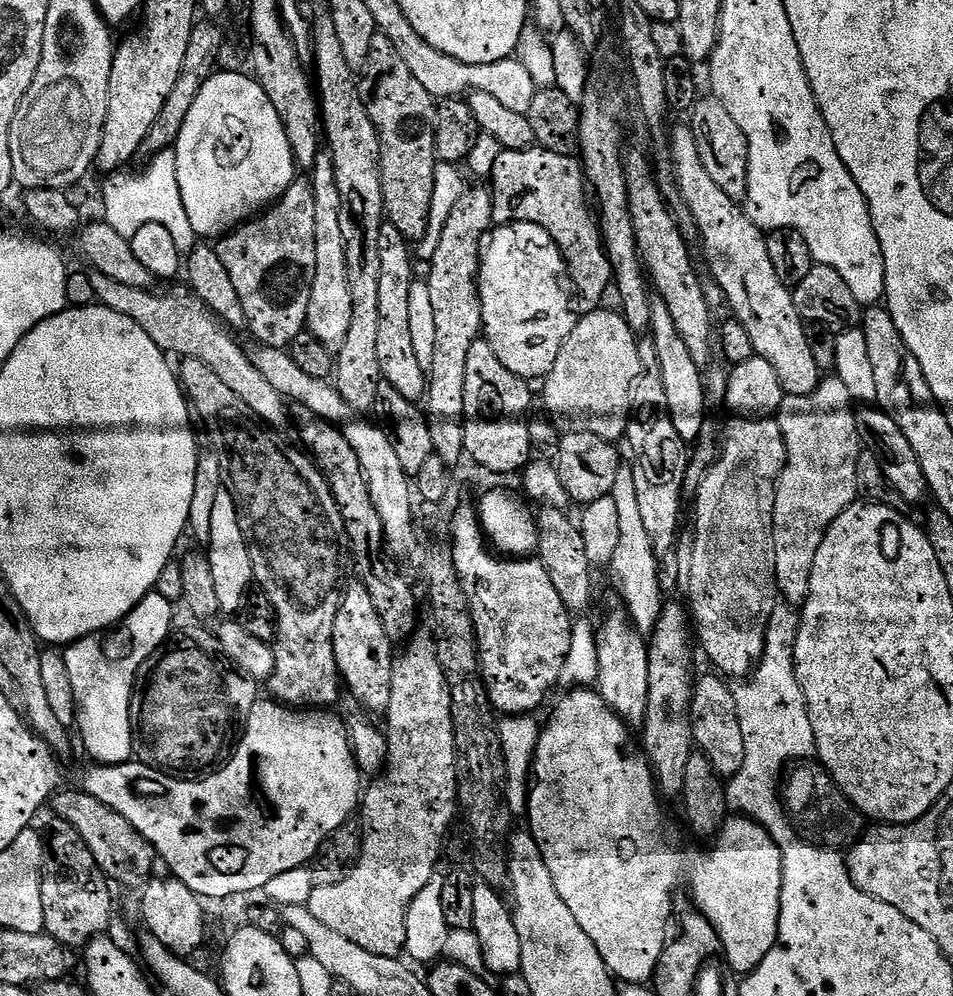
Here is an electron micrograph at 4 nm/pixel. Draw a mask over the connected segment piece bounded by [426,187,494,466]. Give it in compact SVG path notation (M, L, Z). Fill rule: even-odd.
M469 187L462 198L458 198L454 210L450 210L450 218L446 218L446 226L442 230L442 239L438 241L438 250L434 250L434 258L427 265L426 283L430 286L434 323L438 331L434 345L434 366L426 380L426 415L432 451L449 466L464 452L466 442L466 357L470 355L470 346L474 346L474 342L482 336L484 323L476 280L480 276L480 249L493 224L491 191L487 187Z

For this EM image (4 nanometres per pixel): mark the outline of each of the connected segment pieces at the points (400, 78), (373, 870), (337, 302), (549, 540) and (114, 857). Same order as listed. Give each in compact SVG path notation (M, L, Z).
M377 34L374 42L370 42L370 58L358 83L360 97L380 139L380 177L387 223L394 225L409 242L415 242L426 234L430 202L434 198L438 163L434 146L437 101L414 78L394 42L383 34Z
M423 630L417 631L403 645L403 648L405 647L404 653L401 656L399 653L392 661L390 706L386 713L386 719L388 719L388 724L386 723L388 758L382 775L376 778L381 778L381 780L374 781L369 788L367 785L362 792L362 803L358 808L358 823L362 829L364 841L362 842L362 850L360 851L358 862L351 874L346 878L342 878L342 882L338 882L334 886L313 887L306 905L310 910L310 914L314 914L314 918L318 918L318 922L322 922L322 926L330 926L330 930L334 930L337 934L342 934L342 938L350 938L350 942L354 942L354 946L362 946L362 950L370 950L370 954L399 957L404 952L408 911L414 902L414 898L418 898L422 886L426 886L426 882L430 882L430 878L437 875L438 868L436 868L436 863L440 860L440 851L444 848L444 839L448 836L448 827L451 826L452 819L455 816L457 819L458 816L458 801L456 799L456 743L454 742L454 718L452 717L452 691L446 682L446 674L438 662L436 641L429 633L428 636Z
M320 151L310 172L310 183L314 190L314 286L310 290L310 310L308 311L307 331L317 345L320 344L329 354L342 350L346 333L350 330L350 274L346 270L346 242L342 238L342 197L338 195L338 182L334 178L334 162L327 151Z
M541 507L535 513L537 526L538 559L544 565L546 574L550 574L550 582L554 582L554 590L558 590L558 598L573 614L584 612L592 600L592 571L594 565L589 560L582 534L575 519L568 517L569 513L560 508Z
M60 790L51 797L50 808L56 811L59 819L70 822L78 834L82 834L82 842L90 846L90 854L94 854L94 862L98 862L100 869L104 871L109 881L125 884L128 888L143 889L149 880L153 879L151 867L154 863L156 850L122 814L118 814L113 808L108 808L98 798L94 798L89 792L77 790L77 792L64 792Z

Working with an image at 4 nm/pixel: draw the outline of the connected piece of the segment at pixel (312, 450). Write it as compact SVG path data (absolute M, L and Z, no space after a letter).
M293 403L290 416L293 421L296 419L296 424L300 427L299 443L306 449L307 455L312 457L313 464L319 468L334 494L334 502L342 514L344 523L343 535L347 543L348 540L352 543L352 556L356 559L357 570L360 571L359 579L374 602L374 610L378 610L378 618L382 618L386 634L393 642L407 641L418 628L416 596L412 593L407 578L396 569L395 562L384 557L386 545L382 518L378 518L378 510L374 510L362 464L354 454L354 446L350 446L350 442L344 436L343 427L314 415L306 406Z

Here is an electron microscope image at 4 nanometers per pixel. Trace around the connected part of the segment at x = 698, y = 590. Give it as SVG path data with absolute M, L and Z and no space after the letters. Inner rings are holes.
M732 418L724 432L724 444L720 457L711 461L700 489L694 494L696 533L692 536L692 557L688 560L687 603L699 647L700 644L704 647L709 662L717 668L713 669L725 677L747 678L764 657L766 630L778 600L772 515L776 483L786 462L786 442L775 419Z

